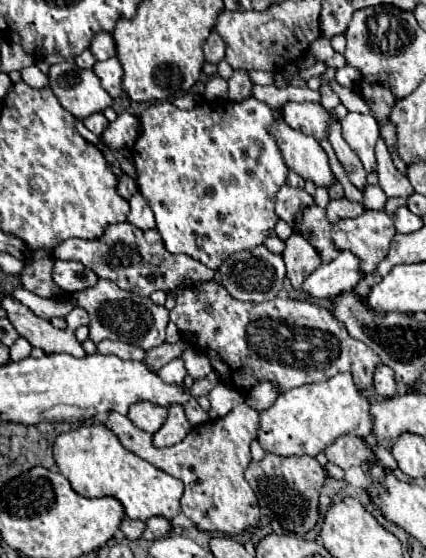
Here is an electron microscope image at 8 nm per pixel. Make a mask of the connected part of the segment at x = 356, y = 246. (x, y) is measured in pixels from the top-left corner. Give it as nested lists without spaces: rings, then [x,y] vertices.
[[[365,211],[359,217],[339,219],[331,227],[333,227],[333,231],[331,231],[333,247],[337,247],[337,251],[353,251],[353,255],[357,255],[361,259],[363,275],[371,275],[375,271],[377,263],[385,259],[385,255],[391,247],[391,239],[397,233],[395,225],[393,225],[393,219],[383,211]]]

